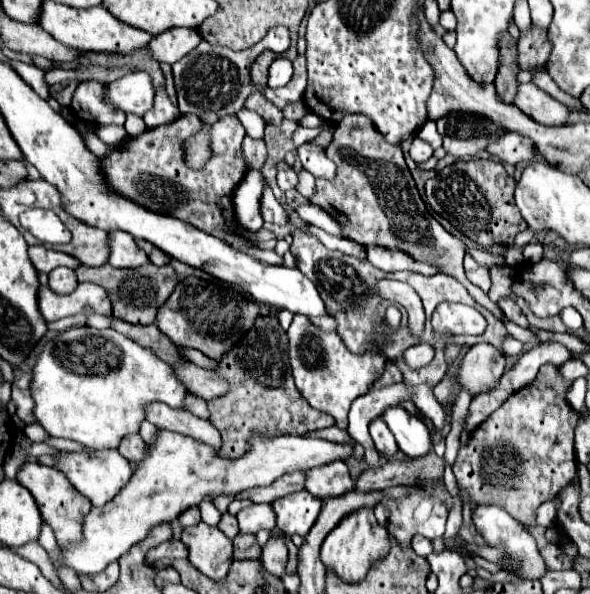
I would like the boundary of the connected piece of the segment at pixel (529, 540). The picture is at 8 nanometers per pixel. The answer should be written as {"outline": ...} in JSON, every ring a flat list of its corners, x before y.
{"outline":[[477,506,475,512,473,512,473,524,477,528,477,532,487,540,489,546,499,546,499,544,505,544,507,548,507,554,509,554,509,560,513,564,511,572,517,572,517,564,519,564,519,570,523,570,525,576,529,578,541,578,545,574,545,562,541,558,541,554,537,552,537,546,535,546,535,538,529,534,529,528,523,526,521,522,517,522,515,518,511,518,503,508,499,506]]}

